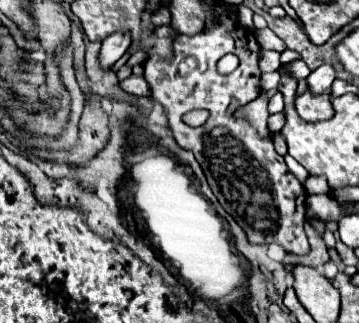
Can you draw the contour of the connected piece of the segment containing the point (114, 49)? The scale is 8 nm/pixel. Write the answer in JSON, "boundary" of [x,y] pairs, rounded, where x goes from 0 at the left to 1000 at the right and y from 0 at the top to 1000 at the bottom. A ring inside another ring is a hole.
{"boundary":[[[315,99],[309,111],[298,111],[281,130],[281,167],[276,167],[281,204],[287,211],[315,204],[354,161],[359,142],[365,142],[365,105],[359,99]]]}

